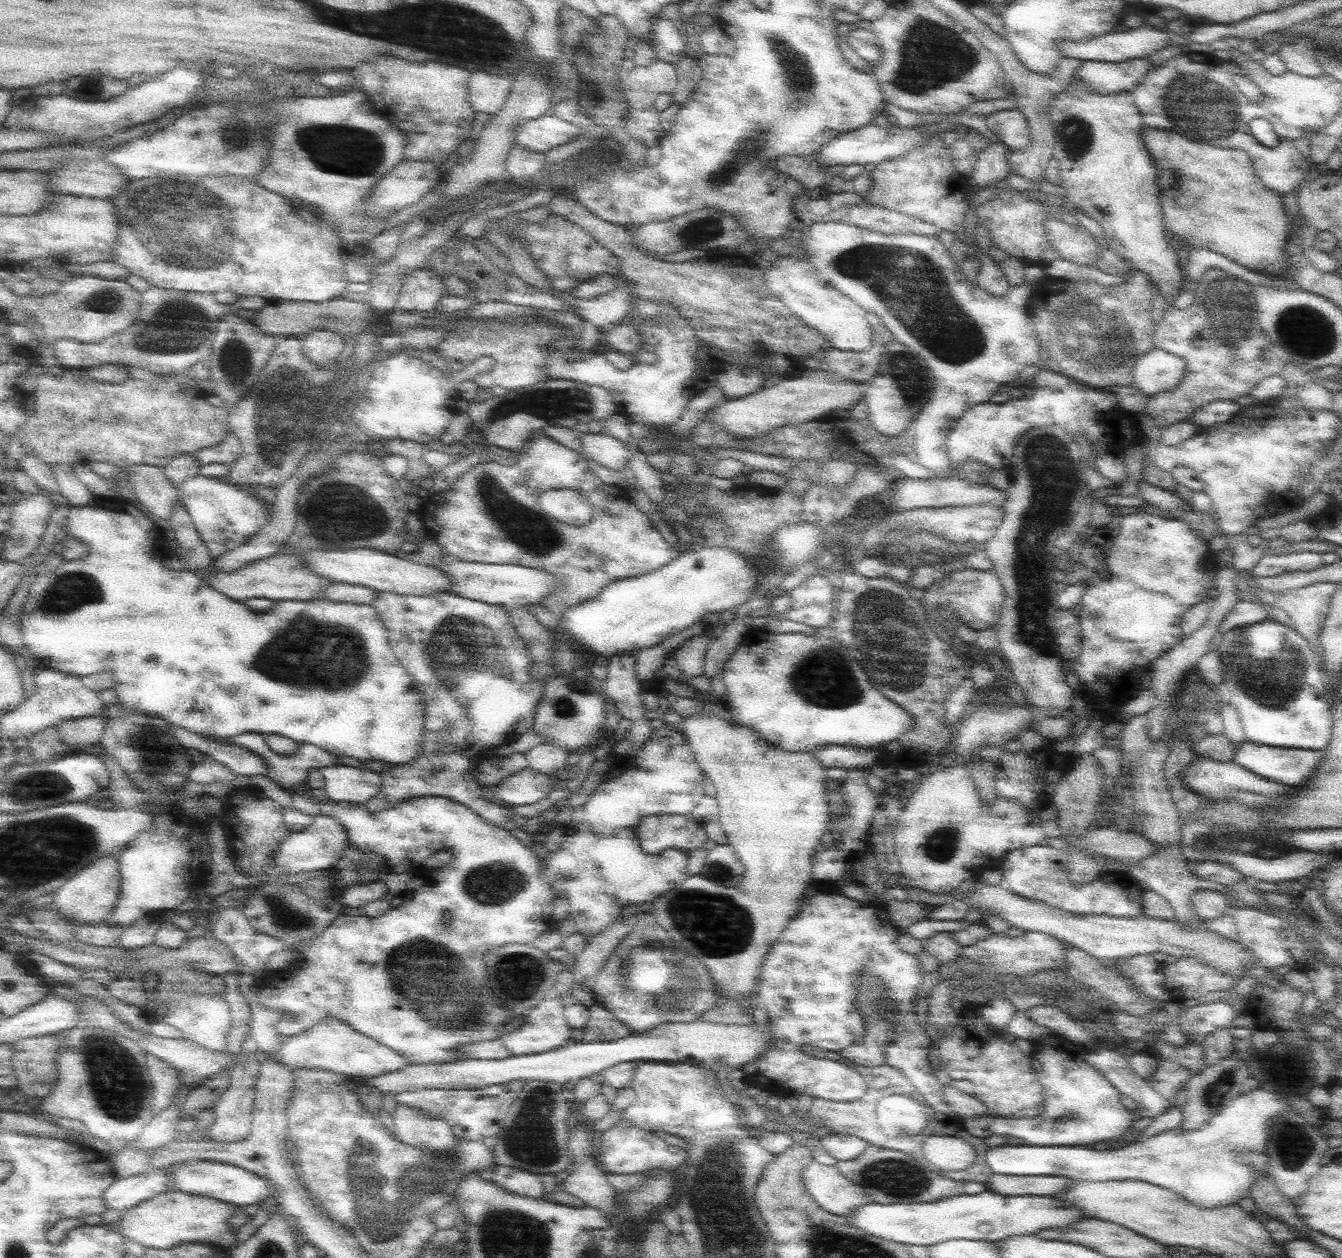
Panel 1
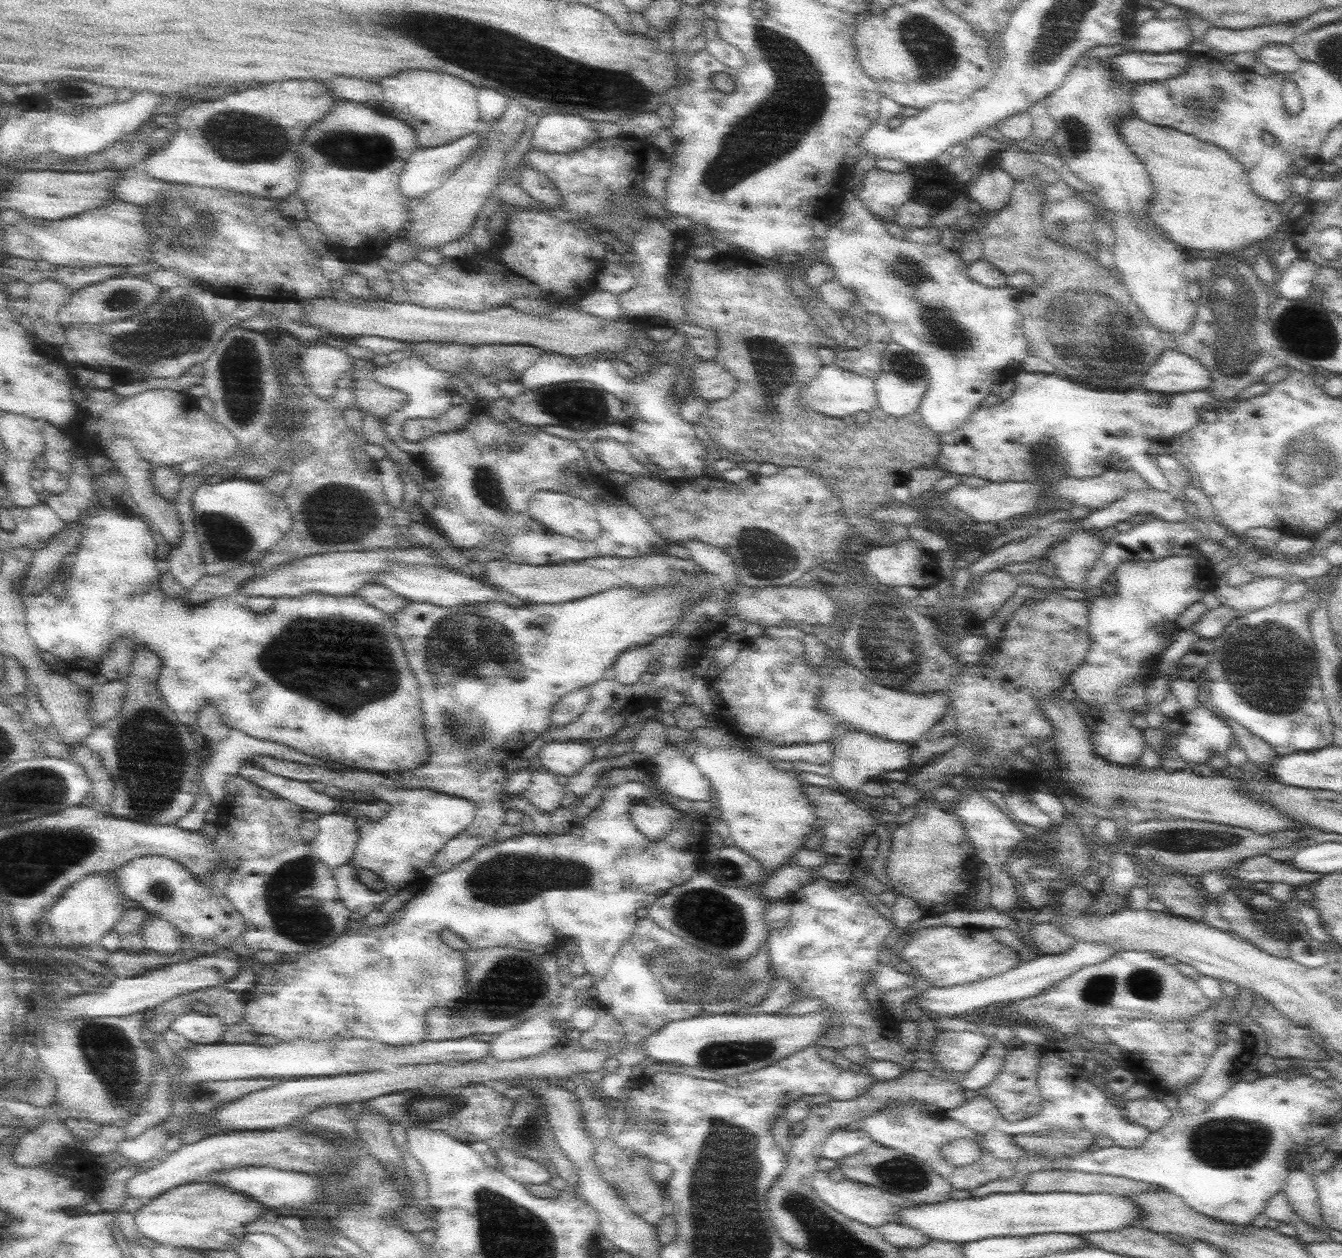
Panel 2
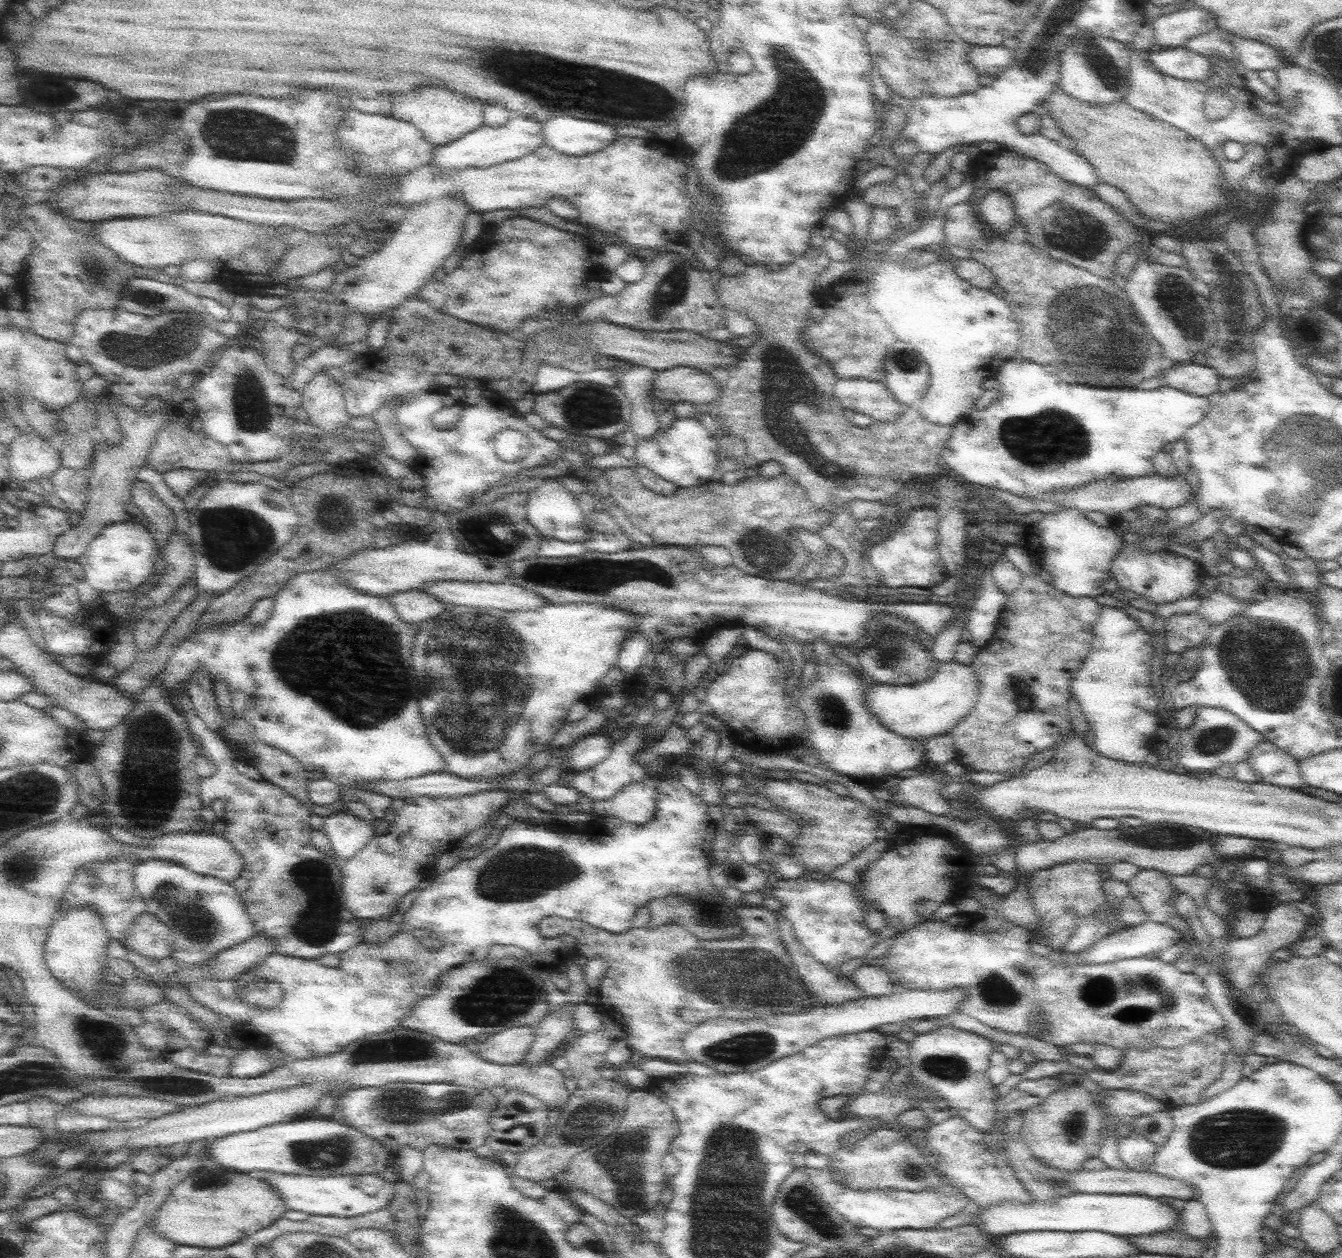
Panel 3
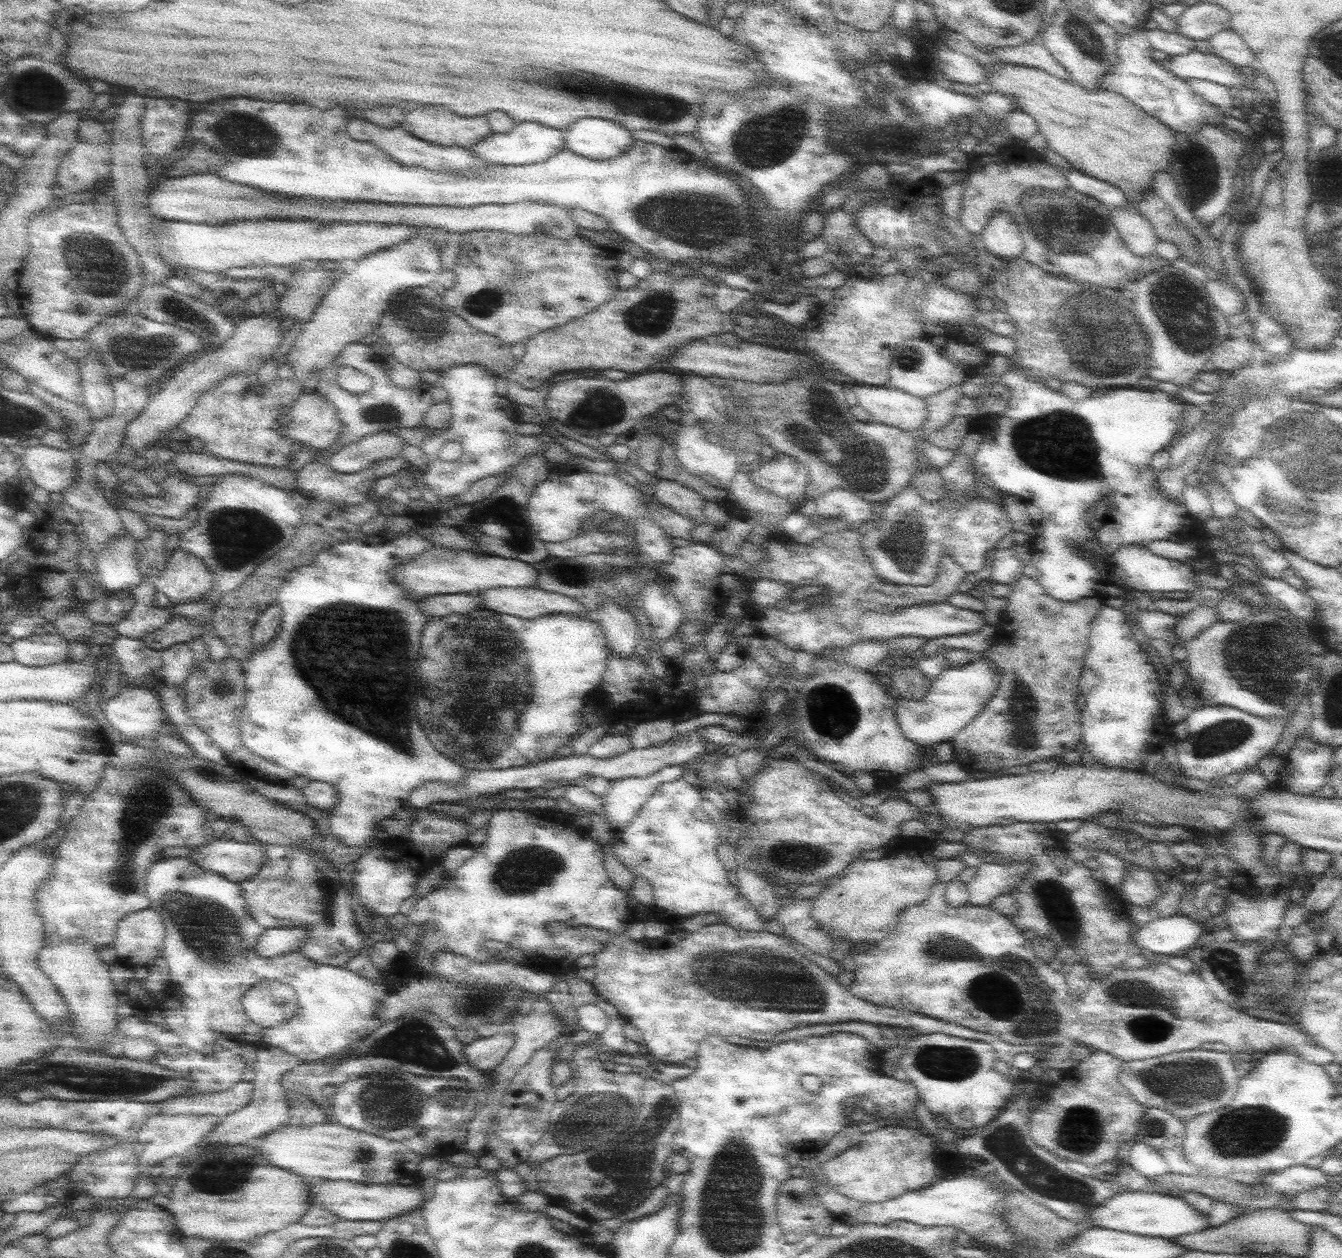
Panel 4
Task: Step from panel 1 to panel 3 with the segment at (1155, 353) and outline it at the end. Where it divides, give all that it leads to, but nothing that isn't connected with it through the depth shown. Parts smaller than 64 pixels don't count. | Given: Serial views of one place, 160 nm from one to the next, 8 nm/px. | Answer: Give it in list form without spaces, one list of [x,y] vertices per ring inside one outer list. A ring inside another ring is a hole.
[[[1183,362],[1175,364],[1169,370],[1161,373],[1161,377],[1172,388],[1194,393],[1196,396],[1210,396],[1218,392],[1220,375],[1208,365],[1198,365],[1198,362]]]

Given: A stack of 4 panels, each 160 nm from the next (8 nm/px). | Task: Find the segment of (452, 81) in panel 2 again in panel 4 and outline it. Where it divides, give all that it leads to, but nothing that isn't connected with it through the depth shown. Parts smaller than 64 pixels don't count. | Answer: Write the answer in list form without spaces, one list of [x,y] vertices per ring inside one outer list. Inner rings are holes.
[[[418,108],[401,122],[416,138],[448,147],[472,148],[493,132],[487,116],[464,118],[442,108]]]

